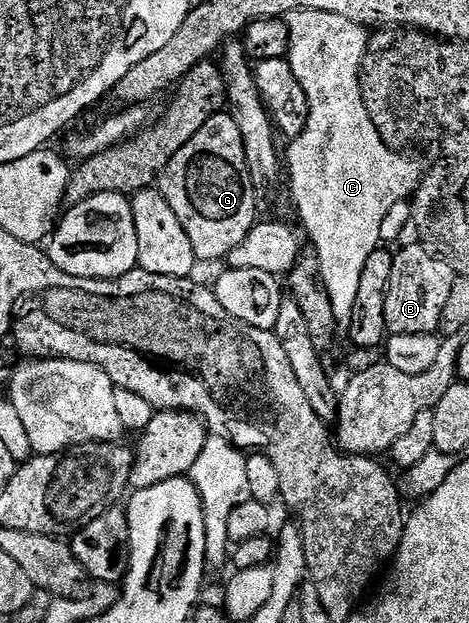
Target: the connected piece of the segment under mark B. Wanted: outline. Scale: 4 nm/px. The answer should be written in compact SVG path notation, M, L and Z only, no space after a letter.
M428 246L405 247L394 254L391 281L387 289L385 326L389 335L431 335L440 328L443 305L451 294L453 266Z

